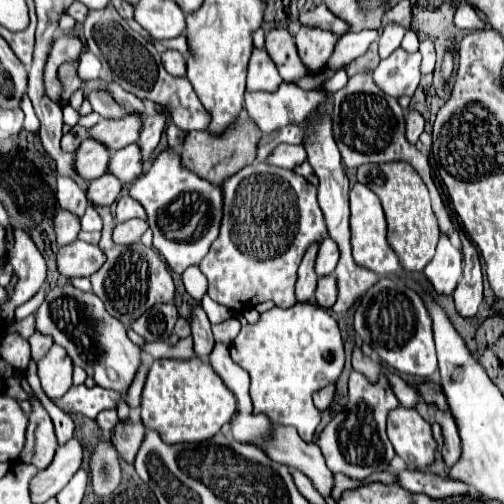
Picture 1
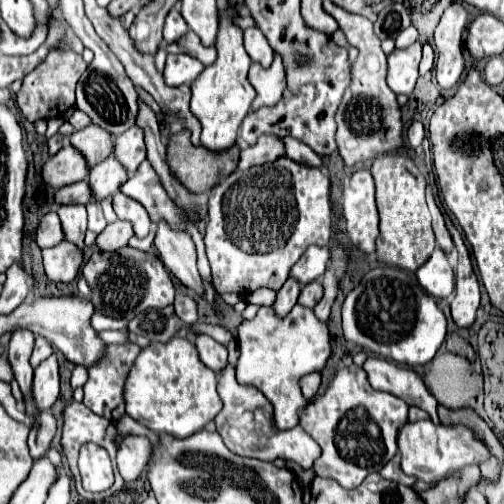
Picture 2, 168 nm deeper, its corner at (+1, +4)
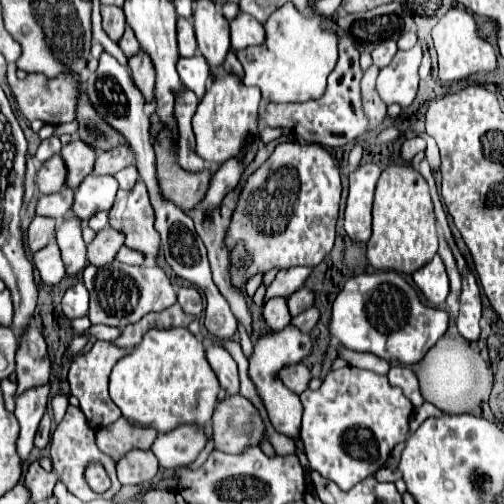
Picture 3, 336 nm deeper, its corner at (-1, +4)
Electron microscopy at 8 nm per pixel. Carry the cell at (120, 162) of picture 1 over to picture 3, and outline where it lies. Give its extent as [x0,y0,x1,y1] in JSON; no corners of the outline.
[71,176,119,224]

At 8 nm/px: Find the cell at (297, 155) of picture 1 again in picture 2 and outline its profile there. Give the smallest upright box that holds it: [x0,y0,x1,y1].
[239,134,285,170]

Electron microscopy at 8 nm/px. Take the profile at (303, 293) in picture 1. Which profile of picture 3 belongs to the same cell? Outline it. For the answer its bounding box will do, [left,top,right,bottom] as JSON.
[263,298,291,332]

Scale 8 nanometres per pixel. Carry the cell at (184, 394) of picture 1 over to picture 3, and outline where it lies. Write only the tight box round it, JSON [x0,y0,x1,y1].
[109,328,219,432]

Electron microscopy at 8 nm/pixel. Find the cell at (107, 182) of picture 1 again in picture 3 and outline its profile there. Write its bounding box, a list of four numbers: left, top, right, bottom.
[35,188,75,220]

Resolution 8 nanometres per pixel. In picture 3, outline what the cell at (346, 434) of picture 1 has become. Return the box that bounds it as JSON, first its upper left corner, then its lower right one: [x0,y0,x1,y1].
[301,368,413,490]

